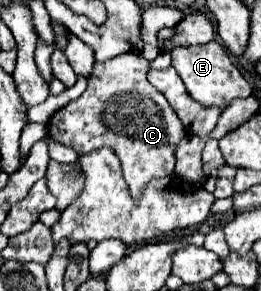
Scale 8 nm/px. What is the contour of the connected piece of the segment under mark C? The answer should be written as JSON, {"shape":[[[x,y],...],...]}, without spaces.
{"shape":[[[137,52],[97,62],[87,90],[77,100],[57,110],[47,124],[47,132],[53,140],[79,154],[89,154],[103,146],[115,150],[131,198],[139,198],[149,180],[173,174],[175,148],[181,138],[185,138],[183,124],[171,110],[167,98],[149,84],[147,70],[147,60]]]}

